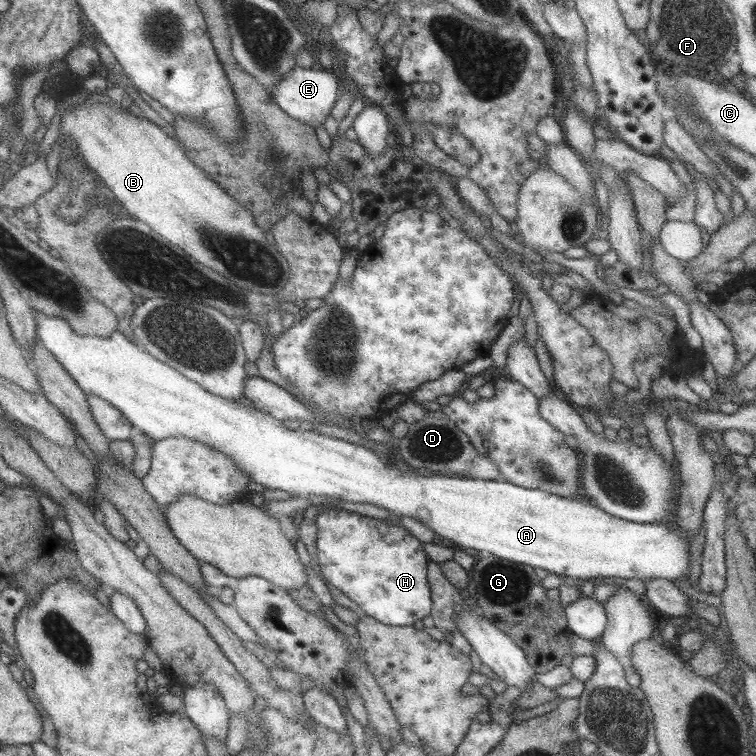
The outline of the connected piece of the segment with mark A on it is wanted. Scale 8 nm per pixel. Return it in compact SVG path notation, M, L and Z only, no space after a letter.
M35 312L35 326L37 326L37 339L43 344L43 348L54 356L55 360L63 366L63 370L75 380L77 386L86 394L95 394L99 398L106 400L113 408L116 408L123 414L123 416L132 424L136 426L142 433L144 433L149 439L152 439L154 442L163 440L165 438L187 438L188 440L193 440L201 445L205 444L208 448L215 449L227 455L247 477L249 477L249 482L256 482L257 484L263 485L264 488L281 490L285 493L291 493L293 495L299 495L307 497L309 494L315 494L317 496L326 496L335 497L335 500L343 500L343 502L360 502L363 504L373 504L385 510L389 510L393 514L399 514L399 516L410 516L411 518L417 519L423 525L427 526L433 531L433 534L436 538L436 541L440 540L451 540L460 546L460 549L464 548L473 548L479 552L487 552L493 556L508 560L511 562L517 562L517 564L523 564L530 566L531 568L538 569L540 572L553 573L557 575L563 574L563 576L569 576L569 578L579 578L579 579L590 579L597 578L597 576L611 576L611 578L638 578L639 580L649 580L649 578L663 578L663 580L673 581L675 578L683 578L683 576L688 576L689 568L689 542L683 537L683 533L679 529L672 527L665 527L665 524L662 522L653 523L653 524L641 524L636 522L629 522L628 520L623 520L617 518L616 516L608 515L607 512L601 510L599 507L595 506L592 502L583 499L581 497L576 498L563 498L557 495L550 495L548 492L539 490L539 489L530 489L515 486L505 480L481 480L478 478L469 478L463 476L449 476L448 474L433 474L431 476L421 476L420 472L403 472L399 470L392 462L382 462L380 458L372 452L371 450L366 450L363 446L357 446L357 444L351 444L351 442L345 442L345 440L337 440L337 438L331 438L323 434L319 434L315 431L308 430L307 428L297 428L295 430L289 430L282 421L265 414L253 407L243 406L241 404L235 404L234 400L229 400L221 396L217 396L207 392L205 389L201 388L199 384L195 381L187 379L177 370L167 366L167 364L159 362L159 360L153 358L149 353L145 352L143 348L138 346L136 343L131 343L125 335L119 333L115 330L107 337L101 336L85 336L79 335L79 333L73 332L69 323L65 319L50 317L41 312Z

